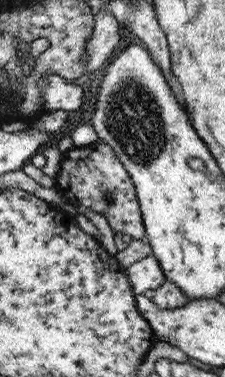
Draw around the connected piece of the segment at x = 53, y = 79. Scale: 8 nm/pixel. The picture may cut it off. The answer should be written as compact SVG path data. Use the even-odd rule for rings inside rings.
M45 72L41 79L45 79L43 83L47 85L47 88L40 91L45 99L44 113L53 113L59 109L72 112L83 105L85 93L81 86L69 82L53 72Z

